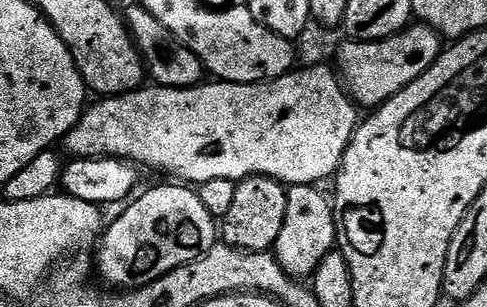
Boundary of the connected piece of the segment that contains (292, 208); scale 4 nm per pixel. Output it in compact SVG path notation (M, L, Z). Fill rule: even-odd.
M294 184L287 191L287 218L283 218L283 230L279 230L275 255L281 269L294 278L312 277L319 262L323 262L323 258L327 258L327 254L334 251L337 243L337 223L333 217L333 204L330 197L328 200L319 189L320 187L311 184Z

